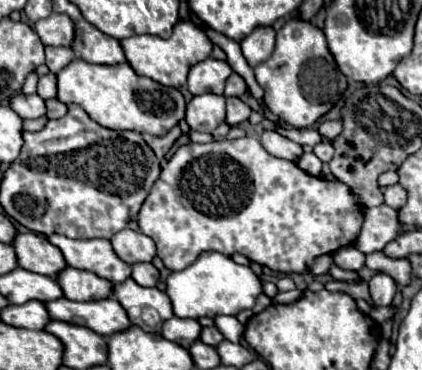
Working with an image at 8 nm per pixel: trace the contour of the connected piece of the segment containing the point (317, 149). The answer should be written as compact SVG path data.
M317 143L313 147L313 153L323 161L323 163L329 163L331 157L333 157L333 145L331 143Z

